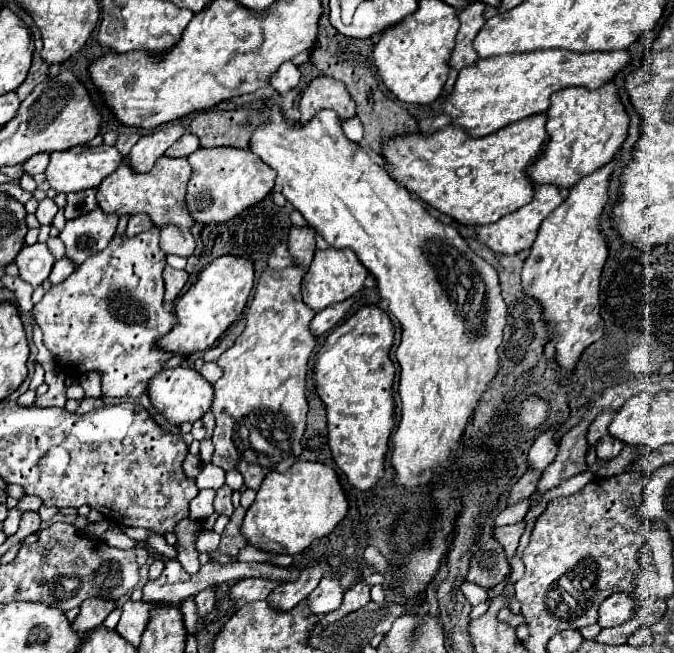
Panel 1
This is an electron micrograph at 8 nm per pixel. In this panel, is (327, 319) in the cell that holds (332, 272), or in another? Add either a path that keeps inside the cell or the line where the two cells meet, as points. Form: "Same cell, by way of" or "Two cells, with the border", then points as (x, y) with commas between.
Two cells, with the border (316, 312), (322, 311), (323, 309), (326, 309), (327, 307), (334, 305), (335, 303), (340, 303), (341, 301), (346, 301), (351, 297), (359, 295)

